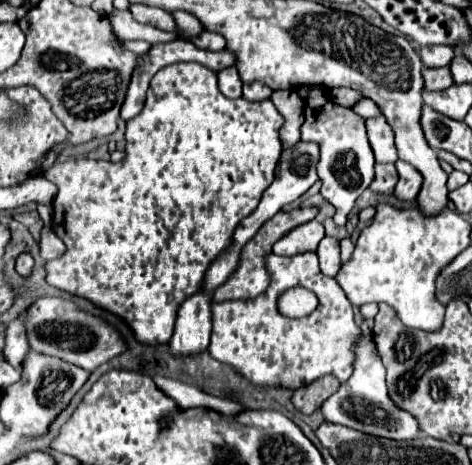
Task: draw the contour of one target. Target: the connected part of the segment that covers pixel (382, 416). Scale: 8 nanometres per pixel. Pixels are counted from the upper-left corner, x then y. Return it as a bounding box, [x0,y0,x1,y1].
[323,337,419,440]

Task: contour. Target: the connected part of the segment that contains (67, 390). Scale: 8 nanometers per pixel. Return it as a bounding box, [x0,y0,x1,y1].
[1,350,89,436]

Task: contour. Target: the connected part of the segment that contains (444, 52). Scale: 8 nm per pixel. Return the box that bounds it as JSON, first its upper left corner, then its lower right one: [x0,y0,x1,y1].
[419,46,455,68]

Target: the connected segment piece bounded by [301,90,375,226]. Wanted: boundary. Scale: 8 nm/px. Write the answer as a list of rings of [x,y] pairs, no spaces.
[[[311,90],[305,102],[305,124],[301,126],[301,140],[315,142],[321,148],[321,160],[317,164],[319,178],[323,182],[321,196],[331,202],[337,212],[333,216],[335,224],[343,226],[347,222],[347,214],[355,206],[355,200],[369,188],[373,180],[373,150],[365,132],[365,118],[355,114],[351,108],[335,104],[327,92]]]

